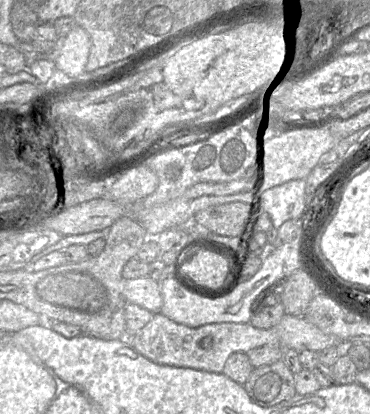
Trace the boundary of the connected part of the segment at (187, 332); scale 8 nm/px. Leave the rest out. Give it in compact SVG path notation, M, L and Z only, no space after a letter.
M156 312L131 338L131 346L157 364L221 373L231 354L247 353L262 346L280 346L280 340L276 329L260 329L251 323L221 322L190 327Z

